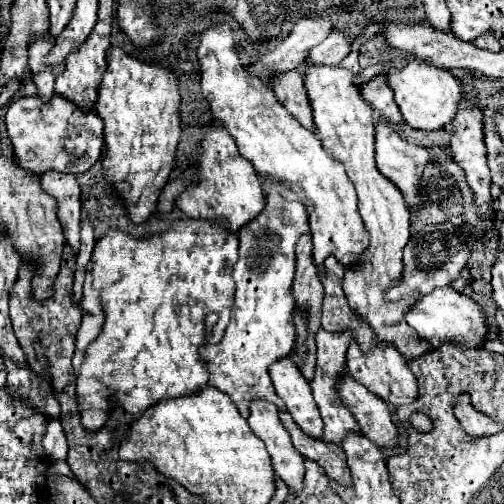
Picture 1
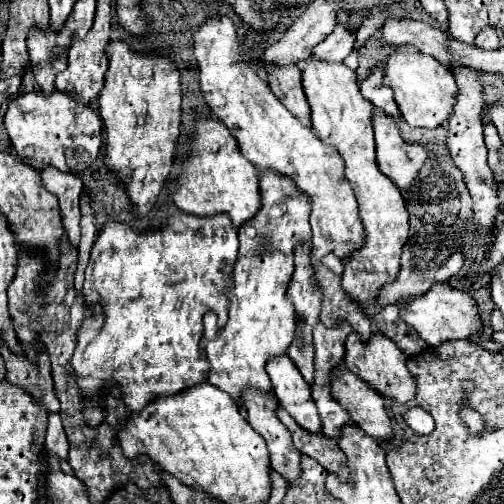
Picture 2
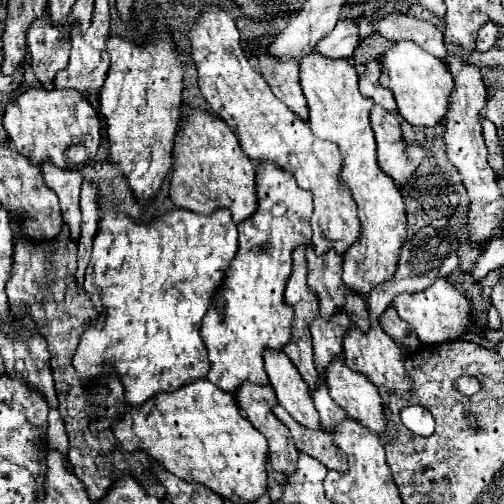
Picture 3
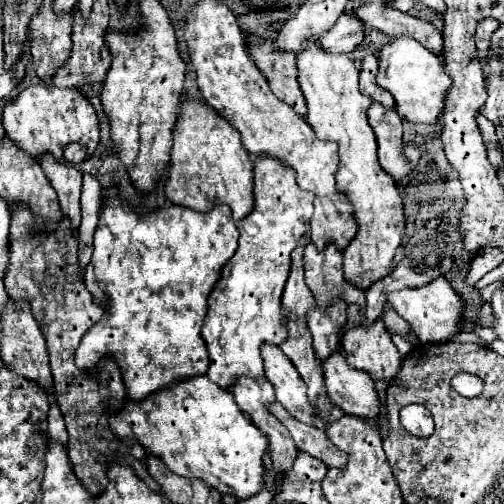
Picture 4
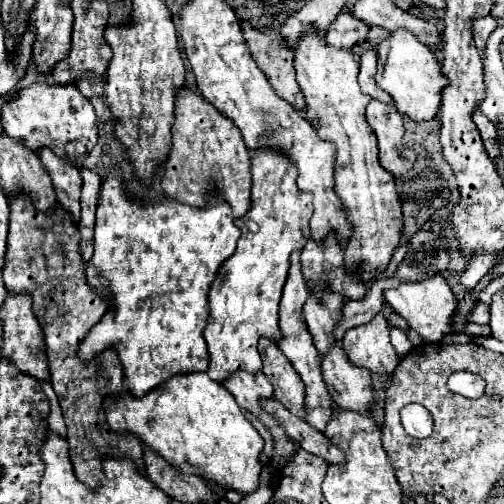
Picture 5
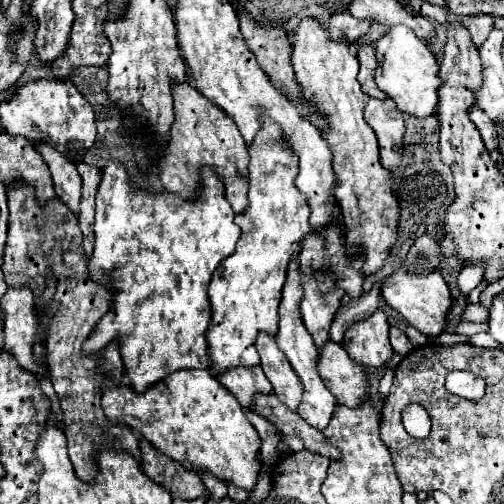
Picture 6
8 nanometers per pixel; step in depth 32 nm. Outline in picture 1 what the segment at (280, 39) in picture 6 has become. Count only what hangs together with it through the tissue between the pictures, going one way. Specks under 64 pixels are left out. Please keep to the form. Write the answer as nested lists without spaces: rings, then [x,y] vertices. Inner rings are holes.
[[[298,70],[284,72],[272,80],[272,90],[282,106],[308,130],[314,130],[312,124],[312,106],[308,104],[308,92],[304,88],[304,78]]]

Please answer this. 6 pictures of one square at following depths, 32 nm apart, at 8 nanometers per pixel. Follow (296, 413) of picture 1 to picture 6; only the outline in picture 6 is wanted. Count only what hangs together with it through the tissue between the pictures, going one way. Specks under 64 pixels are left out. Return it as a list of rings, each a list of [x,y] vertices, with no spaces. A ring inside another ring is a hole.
[[[268,334],[258,336],[256,348],[262,358],[262,370],[274,386],[274,394],[278,396],[280,402],[284,402],[290,410],[296,412],[304,386],[300,384],[300,378],[292,370],[288,358],[284,356],[282,350],[278,350],[276,340]]]

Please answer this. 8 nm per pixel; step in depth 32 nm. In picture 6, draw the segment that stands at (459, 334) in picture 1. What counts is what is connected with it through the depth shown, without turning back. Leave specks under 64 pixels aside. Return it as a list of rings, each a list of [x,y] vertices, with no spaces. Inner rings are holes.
[[[396,264],[392,276],[384,278],[388,282],[388,286],[382,288],[382,296],[384,300],[410,324],[414,326],[418,332],[426,334],[428,338],[436,338],[438,334],[444,332],[446,328],[446,316],[452,308],[452,294],[448,284],[444,282],[440,272],[430,272],[430,274],[422,274],[422,276],[414,276],[402,270],[402,264]]]

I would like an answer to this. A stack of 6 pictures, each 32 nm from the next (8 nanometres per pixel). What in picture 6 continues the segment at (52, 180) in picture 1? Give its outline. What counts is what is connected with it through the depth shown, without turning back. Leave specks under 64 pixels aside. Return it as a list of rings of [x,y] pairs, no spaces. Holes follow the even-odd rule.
[[[44,142],[44,144],[38,144],[36,150],[42,154],[44,162],[46,162],[48,168],[50,168],[56,196],[58,196],[74,214],[78,214],[78,212],[80,212],[78,204],[80,204],[82,178],[80,178],[80,174],[78,174],[78,170],[76,170],[76,164],[74,164],[68,156],[56,152],[56,150],[54,150],[50,144],[46,144],[46,142]]]

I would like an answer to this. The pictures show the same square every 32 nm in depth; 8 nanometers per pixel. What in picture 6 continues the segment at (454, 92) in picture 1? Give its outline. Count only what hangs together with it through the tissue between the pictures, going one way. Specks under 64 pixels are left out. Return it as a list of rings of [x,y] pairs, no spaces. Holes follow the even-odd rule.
[[[406,26],[390,28],[376,42],[376,60],[378,60],[376,84],[396,102],[400,112],[416,118],[428,118],[436,114],[438,88],[442,86],[442,80],[438,76],[440,66],[430,48],[410,28]]]

